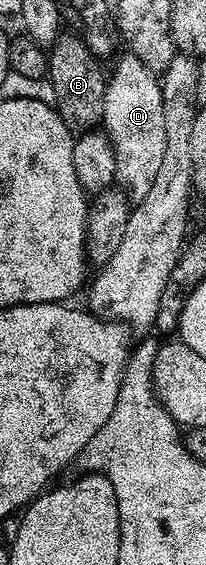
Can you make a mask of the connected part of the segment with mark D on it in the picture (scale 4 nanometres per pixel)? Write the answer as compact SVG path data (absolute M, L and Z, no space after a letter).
M129 52L120 54L113 59L114 71L111 69L108 74L101 125L114 145L117 181L121 189L131 199L140 200L148 196L148 188L152 188L152 180L156 180L160 163L164 161L162 84L159 75L136 55Z

